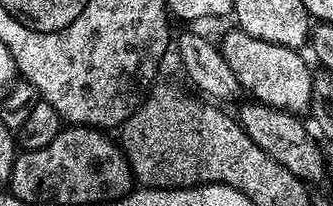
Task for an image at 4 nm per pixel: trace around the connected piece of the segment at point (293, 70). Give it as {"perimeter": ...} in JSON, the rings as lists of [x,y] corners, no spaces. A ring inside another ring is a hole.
{"perimeter":[[[231,27],[223,35],[220,50],[243,90],[247,94],[250,92],[255,102],[299,115],[309,110],[314,73],[310,69],[311,62],[306,62],[299,50],[280,47],[276,43],[264,43],[264,39],[250,37],[237,27]]]}

